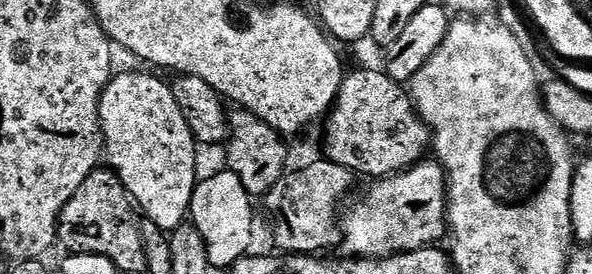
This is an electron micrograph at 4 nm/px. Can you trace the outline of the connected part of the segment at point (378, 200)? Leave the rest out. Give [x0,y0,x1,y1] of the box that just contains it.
[341,159,449,257]

